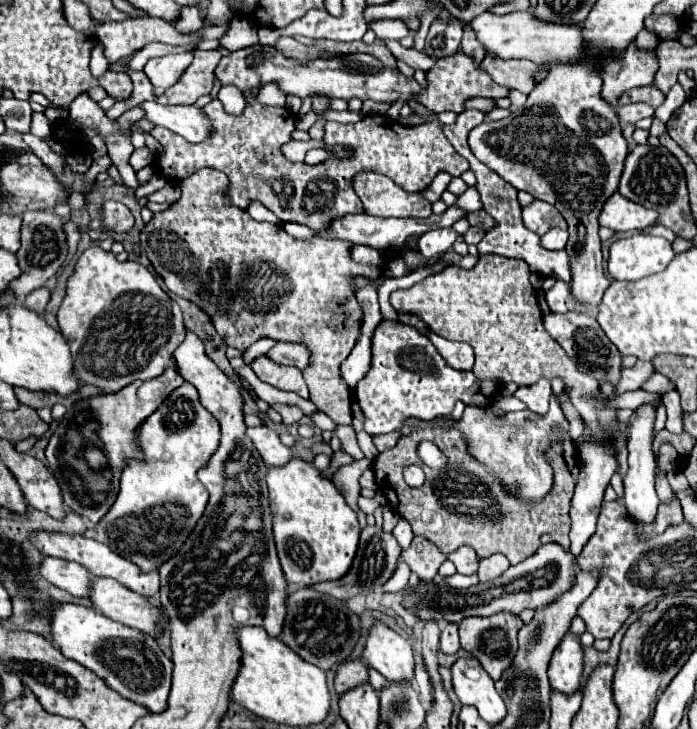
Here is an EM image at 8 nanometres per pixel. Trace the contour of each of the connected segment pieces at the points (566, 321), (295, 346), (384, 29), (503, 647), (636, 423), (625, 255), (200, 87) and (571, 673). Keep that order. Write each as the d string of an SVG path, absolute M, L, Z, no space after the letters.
M567 311L567 313L549 313L549 315L545 315L543 321L545 321L547 333L565 349L567 357L573 359L583 373L591 373L597 381L603 381L603 383L605 381L611 385L619 383L621 369L623 369L619 349L607 339L607 335L599 327L595 317L585 315L585 313Z
M277 343L267 355L281 365L295 365L299 369L305 369L311 361L311 351L301 343Z
M385 19L385 21L375 21L369 25L377 39L403 39L409 35L409 27L403 21L395 21L395 19Z
M509 611L507 613L495 613L491 617L467 617L467 619L463 619L463 623L459 623L461 647L479 659L479 663L493 677L493 681L499 681L503 671L515 659L517 633L521 627L523 627L521 617L515 613L509 613Z
M643 403L639 409L635 409L631 421L629 421L629 471L623 479L625 485L625 507L627 513L643 523L651 523L657 515L657 505L659 505L659 497L655 491L655 453L653 453L653 439L655 439L655 417L657 417L657 409L653 403Z
M637 233L613 241L609 249L609 273L613 279L639 281L663 271L673 257L675 253L667 239Z
M197 51L193 63L183 71L179 81L157 97L161 105L193 105L201 95L209 95L213 87L213 71L221 59L219 51Z
M573 633L563 637L563 643L555 649L549 663L549 683L551 689L563 693L575 693L581 683L583 673L583 647Z

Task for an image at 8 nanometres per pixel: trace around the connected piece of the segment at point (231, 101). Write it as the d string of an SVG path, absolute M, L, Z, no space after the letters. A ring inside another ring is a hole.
M221 87L219 101L229 111L229 115L241 115L243 109L245 109L245 105L247 105L243 93L237 87Z

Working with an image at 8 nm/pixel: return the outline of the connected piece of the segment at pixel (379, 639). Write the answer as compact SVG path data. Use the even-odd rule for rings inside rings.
M381 621L367 629L367 643L361 655L389 681L413 679L413 653L409 639L395 633Z

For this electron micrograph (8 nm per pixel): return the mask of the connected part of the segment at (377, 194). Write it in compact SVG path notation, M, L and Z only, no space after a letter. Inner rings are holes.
M359 173L353 187L363 201L367 215L379 217L429 217L431 203L419 193L407 193L389 177L379 173Z

